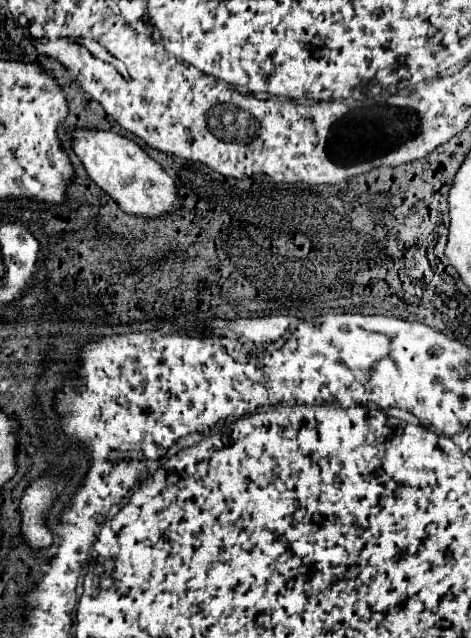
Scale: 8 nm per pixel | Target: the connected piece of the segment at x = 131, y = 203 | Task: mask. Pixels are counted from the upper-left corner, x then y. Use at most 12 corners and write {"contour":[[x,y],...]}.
{"contour":[[74,129],[88,177],[126,213],[178,209],[174,181],[132,139]]}

